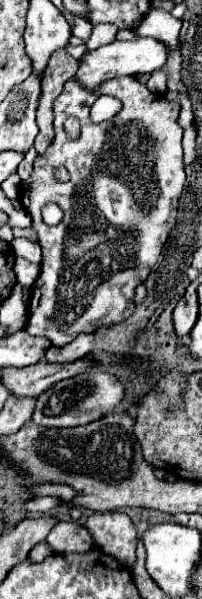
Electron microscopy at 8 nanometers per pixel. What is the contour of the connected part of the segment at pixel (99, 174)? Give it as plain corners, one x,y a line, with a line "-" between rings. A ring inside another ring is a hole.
120,76
120,78
114,78
114,80
108,80
106,84
101,84
96,88
95,92
86,92
85,88
82,88
78,82
71,78
64,85
62,93
54,100
54,130
56,130
56,136
54,136
54,142
52,146
46,150
44,156
40,156
36,162
34,162
34,172
28,180
28,184
24,186
22,190
22,196
20,196
20,202
22,206
32,214
32,228
36,230
36,236
38,236
38,244
42,246
42,270
40,270
40,276
38,280
34,282
32,286
32,298
30,298
30,316
28,316
28,322
26,322
26,332
34,334
34,336
46,336
52,340
54,346
66,346
70,344
70,340
74,340
74,336
78,336
78,332
94,332
100,324
116,324
116,322
122,322
124,318
128,318
132,314
132,308
134,308
134,302
132,302
132,296
134,296
134,288
138,284
142,284
146,280
146,276
150,274
150,270
154,268
160,252
162,252
162,246
170,234
170,230
174,228
176,224
176,206
178,206
178,198
180,198
180,192
182,192
182,186
184,186
184,180
186,180
186,174
184,174
184,150
182,150
182,128
178,126
178,114
180,114
180,104
176,102
168,102
164,100
162,96
158,94
152,94
146,86
142,86
134,76
-
104,94
108,96
114,96
122,102
122,110
110,118
110,120
104,120
100,124
92,122
90,120
90,108
96,99
-
68,118
78,118
80,120
80,136
78,138
68,138
66,136
66,130
64,130
64,122
-
58,166
64,166
70,174
70,180
66,182
58,182
56,176
54,176
54,170
-
46,204
58,204
64,212
64,218
60,220
60,224
56,226
48,226
44,222
40,222
40,216
42,216
42,206

